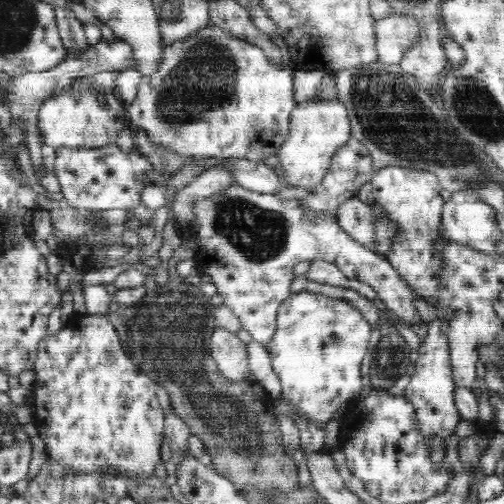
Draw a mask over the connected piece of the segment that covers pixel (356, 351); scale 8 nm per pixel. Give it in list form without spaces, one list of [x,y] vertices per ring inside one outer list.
[[[302,291],[291,294],[280,306],[276,317],[276,330],[267,350],[271,356],[272,365],[281,381],[281,396],[290,400],[303,414],[313,418],[318,423],[327,424],[334,419],[333,414],[341,405],[349,404],[366,383],[361,374],[361,365],[368,352],[368,340],[372,327],[355,307],[343,300],[331,299],[322,294]]]

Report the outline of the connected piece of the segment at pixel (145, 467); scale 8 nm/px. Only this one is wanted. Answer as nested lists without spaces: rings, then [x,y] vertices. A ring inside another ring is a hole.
[[[84,315],[80,323],[76,326],[62,328],[56,335],[44,336],[38,344],[38,358],[36,358],[36,363],[32,370],[36,378],[33,388],[34,402],[32,403],[37,410],[34,423],[37,425],[38,435],[45,444],[45,452],[53,462],[57,462],[60,466],[65,466],[69,470],[75,470],[75,472],[106,472],[108,468],[115,468],[115,470],[121,472],[124,476],[133,478],[136,483],[145,483],[147,478],[155,476],[154,468],[161,463],[160,446],[162,446],[162,438],[164,438],[165,420],[165,412],[162,410],[157,397],[159,385],[146,374],[142,373],[126,355],[115,326],[110,323],[110,320],[106,316]]]

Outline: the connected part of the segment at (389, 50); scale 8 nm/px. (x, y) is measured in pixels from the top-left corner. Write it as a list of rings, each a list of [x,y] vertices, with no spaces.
[[[390,14],[378,19],[375,25],[376,56],[375,64],[399,64],[404,52],[414,46],[421,37],[421,26],[412,15]]]

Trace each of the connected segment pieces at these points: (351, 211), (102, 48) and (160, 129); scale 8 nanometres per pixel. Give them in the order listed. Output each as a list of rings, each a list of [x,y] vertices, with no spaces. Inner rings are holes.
[[[357,196],[345,200],[344,204],[338,206],[336,220],[339,226],[364,248],[377,250],[377,235],[371,205],[360,201]]]
[[[102,40],[86,50],[81,56],[66,57],[58,66],[42,72],[27,72],[21,75],[12,75],[8,86],[6,86],[6,101],[8,109],[12,115],[13,126],[18,127],[19,131],[24,134],[23,139],[29,148],[31,162],[33,163],[34,175],[38,179],[40,176],[40,166],[42,166],[43,156],[47,153],[44,145],[40,142],[40,134],[37,129],[38,112],[42,102],[48,100],[54,95],[65,94],[67,87],[76,79],[84,76],[91,76],[94,73],[104,71],[118,71],[128,69],[134,64],[134,49],[128,41]]]
[[[209,25],[188,39],[176,40],[163,48],[157,72],[143,76],[136,98],[125,104],[128,123],[134,131],[144,130],[152,143],[180,156],[264,161],[277,154],[290,134],[290,116],[298,105],[294,101],[293,78],[290,70],[272,63],[260,47]],[[156,75],[162,78],[162,84],[149,82]]]

